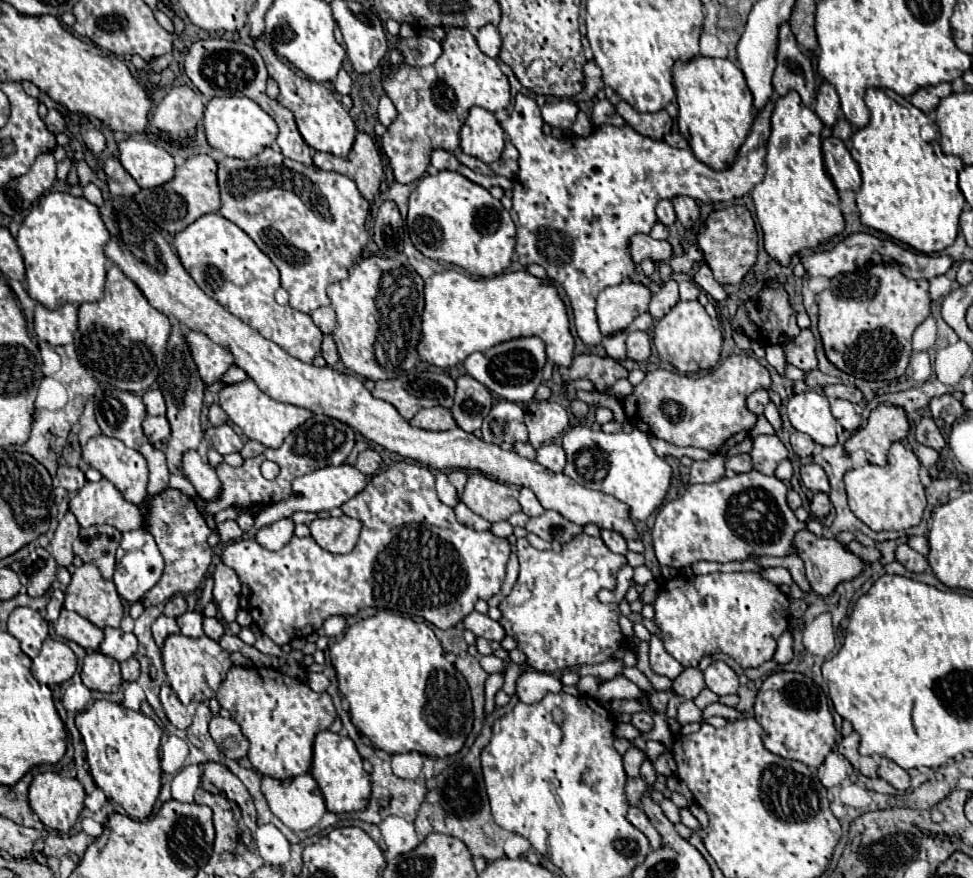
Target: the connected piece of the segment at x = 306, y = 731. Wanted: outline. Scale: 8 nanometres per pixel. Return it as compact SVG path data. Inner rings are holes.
M233 665L227 673L227 679L221 683L217 691L217 701L221 707L231 711L231 719L239 723L243 735L249 739L247 757L253 769L261 775L271 775L275 779L287 779L309 771L311 757L313 757L313 737L329 729L331 723L337 719L333 701L329 693L315 693L309 685L287 677L275 669L257 669L257 667L237 667Z

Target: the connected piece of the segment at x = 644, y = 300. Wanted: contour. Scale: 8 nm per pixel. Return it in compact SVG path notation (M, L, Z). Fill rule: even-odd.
M623 281L621 285L607 287L597 297L597 319L603 335L625 329L635 317L643 315L649 307L651 291L643 283Z

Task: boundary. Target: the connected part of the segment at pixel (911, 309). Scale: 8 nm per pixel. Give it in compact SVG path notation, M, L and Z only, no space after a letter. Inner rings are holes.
M871 265L853 273L843 273L831 279L831 287L817 295L819 305L819 333L827 359L841 371L867 379L891 381L905 373L911 357L913 331L931 315L929 281L907 279L897 265Z

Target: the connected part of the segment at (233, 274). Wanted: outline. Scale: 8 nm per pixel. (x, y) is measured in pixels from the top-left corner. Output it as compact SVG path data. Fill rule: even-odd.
M207 213L179 231L173 245L193 281L229 313L255 327L265 339L275 341L303 363L313 363L321 353L321 329L309 315L275 301L273 295L281 287L279 269L257 249L257 245L253 245L253 241L249 241L249 237L245 237L245 233L241 233L241 229L237 229L237 225L229 225L219 213Z

